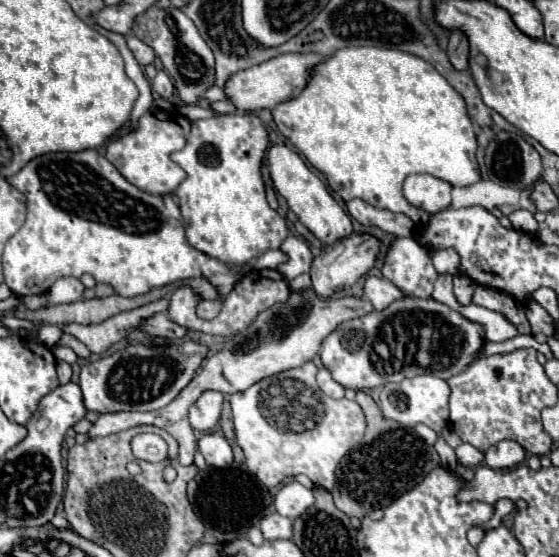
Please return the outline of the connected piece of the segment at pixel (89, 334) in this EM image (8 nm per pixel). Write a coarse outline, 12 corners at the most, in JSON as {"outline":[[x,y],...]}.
{"outline":[[167,299],[119,313],[97,325],[65,325],[91,353],[105,353],[141,319],[167,311]]}

